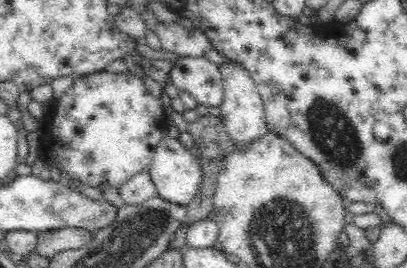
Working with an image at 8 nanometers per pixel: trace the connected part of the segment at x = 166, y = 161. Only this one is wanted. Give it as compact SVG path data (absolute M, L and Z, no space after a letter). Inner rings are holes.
M164 136L155 150L152 164L149 168L150 176L157 190L157 196L169 203L187 206L200 190L203 172L199 158L185 148L177 138Z

